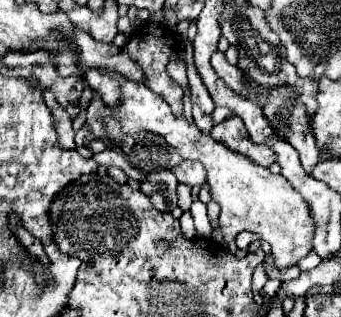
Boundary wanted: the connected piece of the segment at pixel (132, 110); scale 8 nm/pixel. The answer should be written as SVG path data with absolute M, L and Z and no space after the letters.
M123 83L119 109L111 115L119 121L123 133L129 135L139 131L155 133L163 137L171 147L175 147L183 159L201 161L201 165L207 171L205 181L209 183L211 199L221 207L219 221L221 221L223 245L231 253L235 251L235 237L241 231L261 235L261 239L271 245L271 253L275 255L277 267L281 271L297 265L299 259L303 259L313 249L315 225L311 221L309 205L307 201L303 201L303 197L299 197L299 193L291 187L291 183L283 175L275 175L269 169L243 157L241 153L227 149L211 135L199 131L195 123L189 123L185 115L173 115L171 107L159 95L151 93L151 89L145 85Z

